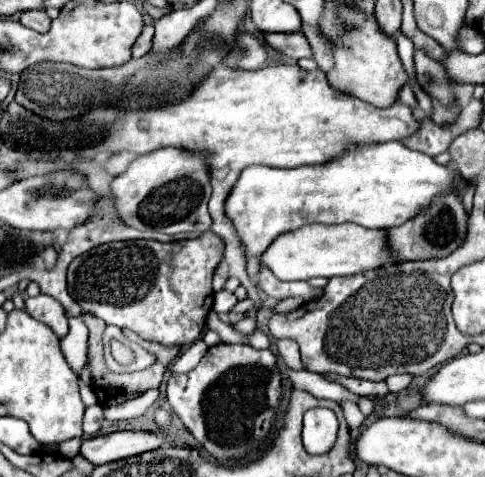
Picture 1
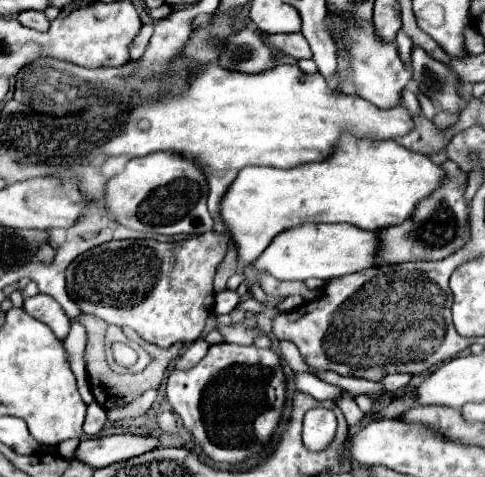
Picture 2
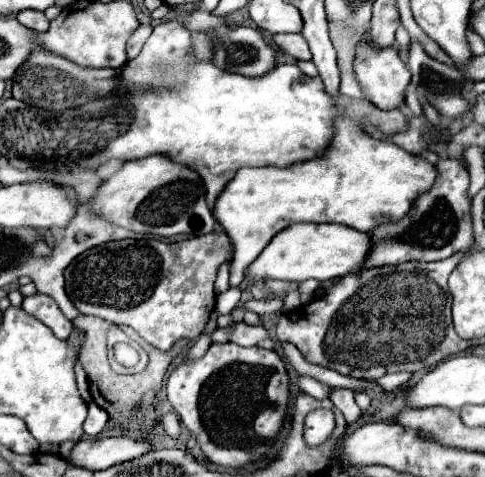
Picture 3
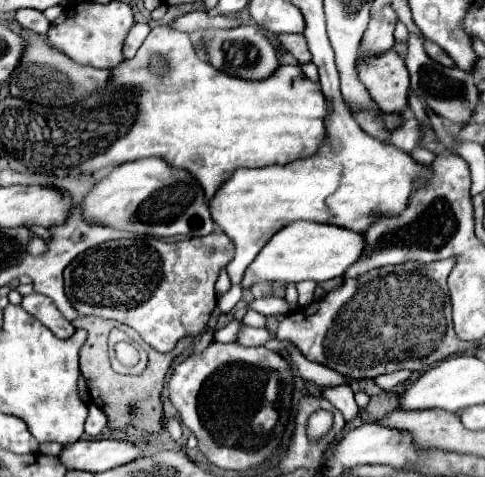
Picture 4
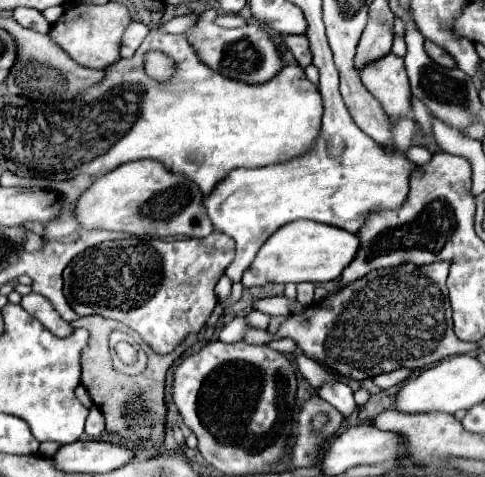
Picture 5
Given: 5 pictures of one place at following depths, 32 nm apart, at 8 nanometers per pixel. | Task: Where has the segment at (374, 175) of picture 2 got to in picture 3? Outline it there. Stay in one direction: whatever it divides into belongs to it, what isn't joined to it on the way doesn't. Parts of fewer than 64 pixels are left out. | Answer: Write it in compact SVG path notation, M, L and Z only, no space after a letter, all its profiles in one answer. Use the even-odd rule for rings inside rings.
M350 120L336 122L336 136L322 158L298 162L286 170L276 166L240 168L236 178L220 194L214 210L214 218L220 222L220 226L234 244L230 286L238 286L244 280L244 270L260 256L260 252L280 230L298 222L332 222L368 232L370 228L376 228L382 222L402 220L410 212L416 196L428 192L436 178L438 170L434 164L420 158L418 154L406 152L392 140L376 140L368 134L362 134Z

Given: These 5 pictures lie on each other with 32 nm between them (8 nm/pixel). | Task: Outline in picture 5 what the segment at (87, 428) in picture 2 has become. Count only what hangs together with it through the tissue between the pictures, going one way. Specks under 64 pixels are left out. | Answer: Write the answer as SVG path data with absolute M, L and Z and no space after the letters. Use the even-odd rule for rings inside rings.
M92 406L90 408L90 416L86 420L86 434L96 438L96 436L102 434L102 430L104 430L104 414L100 412L100 408Z

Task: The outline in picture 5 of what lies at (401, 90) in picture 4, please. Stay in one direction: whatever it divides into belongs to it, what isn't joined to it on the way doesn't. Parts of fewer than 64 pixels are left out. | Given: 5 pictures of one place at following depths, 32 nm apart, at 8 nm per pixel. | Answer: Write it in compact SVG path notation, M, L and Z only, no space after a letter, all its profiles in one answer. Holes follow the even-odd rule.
M386 54L360 68L360 80L368 92L380 100L384 112L392 118L410 114L410 84L404 72L404 60L396 54Z

